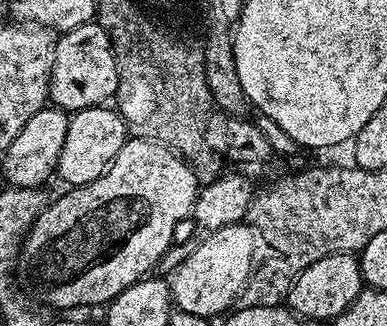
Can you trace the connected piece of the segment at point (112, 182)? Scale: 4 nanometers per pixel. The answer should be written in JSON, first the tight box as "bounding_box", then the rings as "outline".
{"bounding_box":[18,138,197,307],"outline":[[[125,138],[122,149],[118,149],[114,161],[108,166],[108,170],[102,173],[102,177],[98,177],[93,183],[68,189],[68,192],[61,199],[56,199],[53,203],[51,200],[45,206],[44,212],[36,218],[34,225],[28,231],[28,235],[22,240],[18,260],[19,266],[28,270],[28,275],[32,278],[37,293],[52,307],[96,307],[99,303],[107,305],[111,303],[114,297],[118,297],[118,293],[122,293],[130,285],[134,285],[138,280],[145,278],[151,272],[148,270],[159,264],[160,258],[166,254],[177,238],[176,226],[183,219],[187,220],[191,216],[192,201],[196,198],[197,190],[196,172],[192,170],[188,160],[182,155],[177,155],[167,143],[155,143],[152,139]]]}

